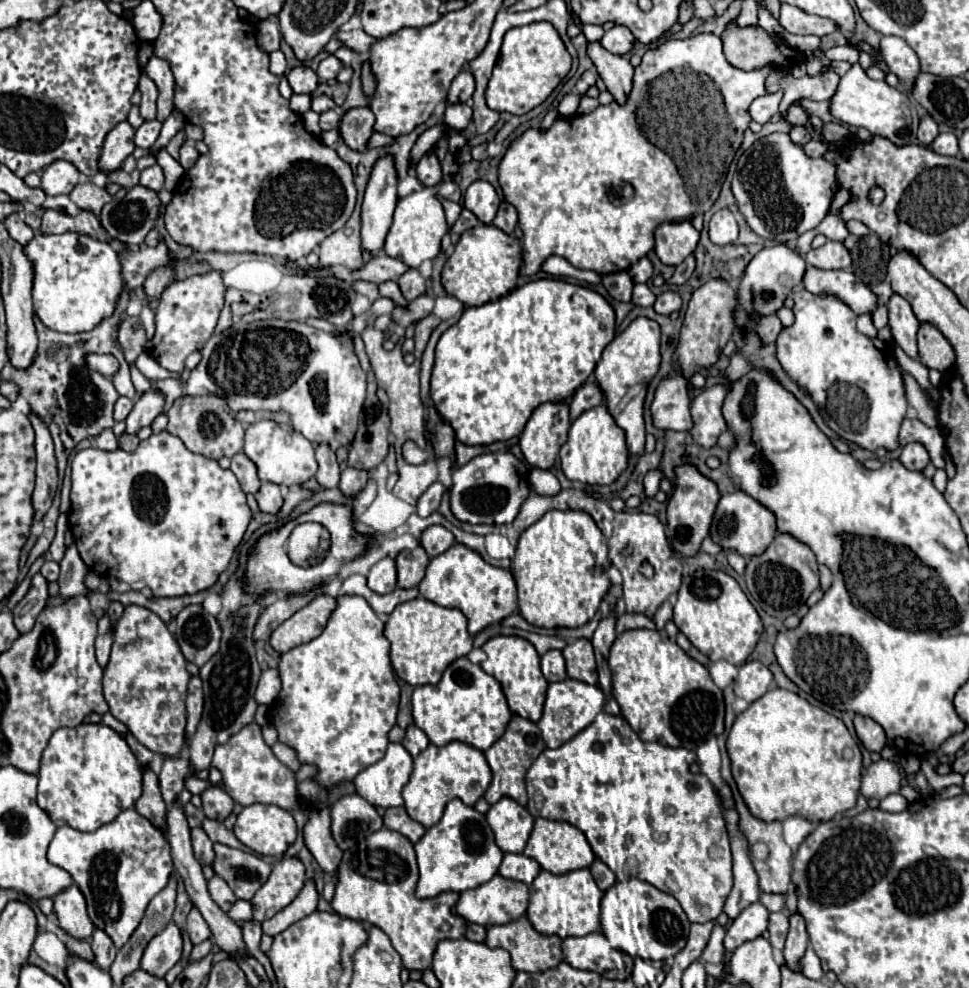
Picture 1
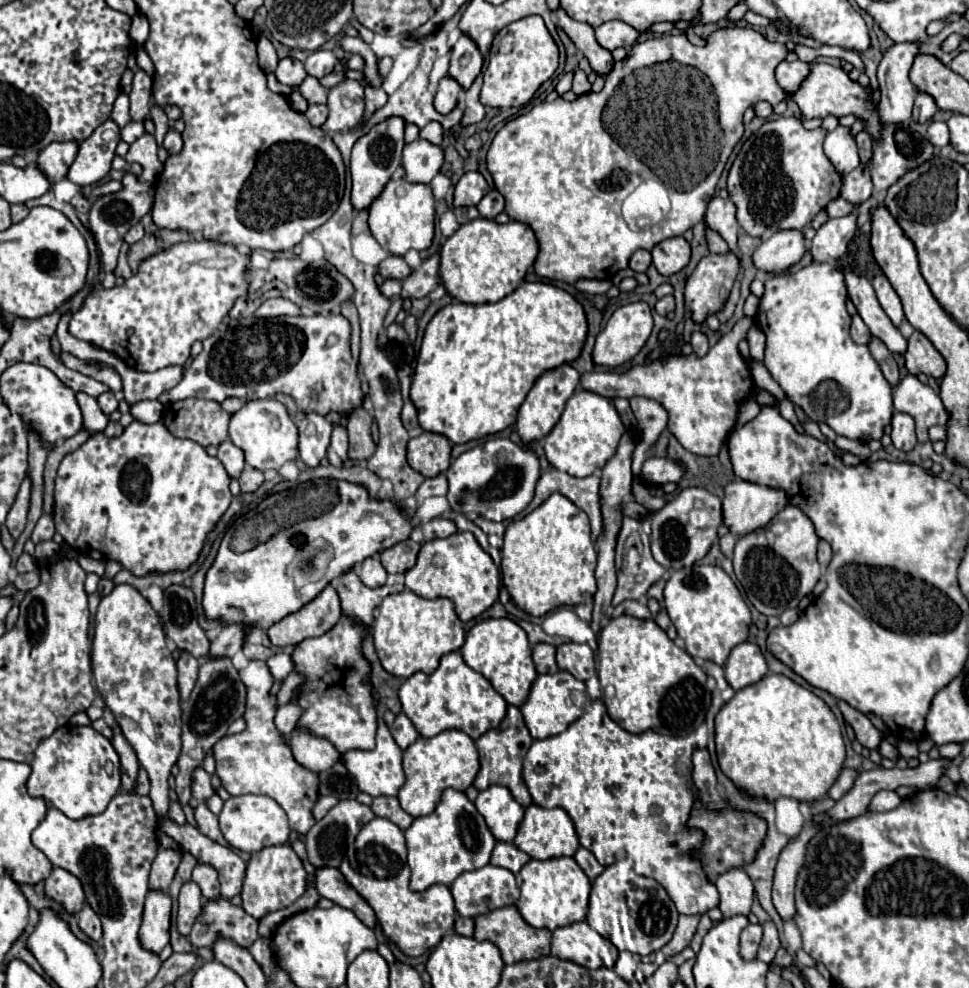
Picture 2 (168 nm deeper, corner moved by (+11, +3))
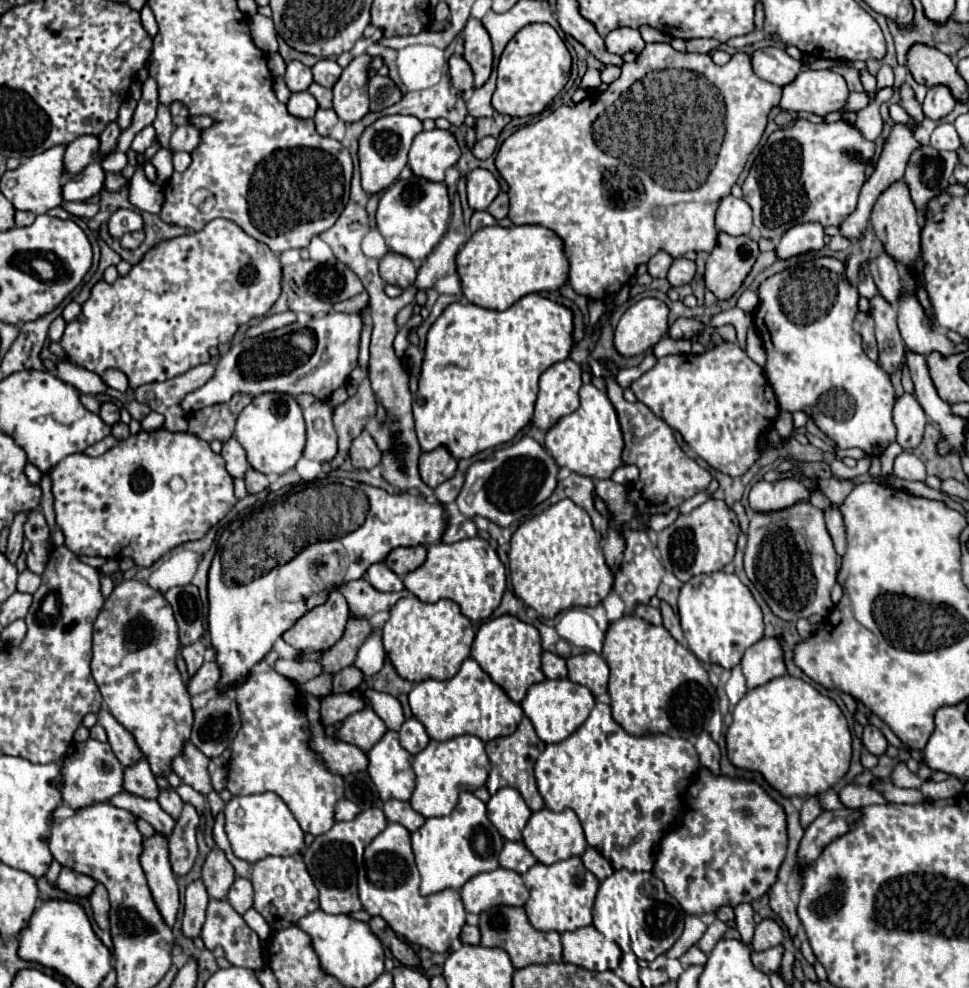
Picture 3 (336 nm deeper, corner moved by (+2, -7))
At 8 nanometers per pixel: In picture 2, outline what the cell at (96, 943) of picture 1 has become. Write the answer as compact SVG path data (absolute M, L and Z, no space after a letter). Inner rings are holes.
M84 903L84 907L82 907L80 913L78 913L78 925L80 925L80 929L82 929L90 939L94 939L94 941L100 941L100 939L102 939L100 919L98 919L98 915L92 911L92 907L86 905L86 903Z

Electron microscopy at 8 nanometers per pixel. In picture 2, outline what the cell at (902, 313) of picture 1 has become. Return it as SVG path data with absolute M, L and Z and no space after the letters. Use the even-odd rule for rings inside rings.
M878 273L878 275L872 279L872 285L874 285L876 297L878 297L882 309L884 309L886 315L892 319L892 323L896 323L896 327L900 327L900 323L902 323L902 319L904 319L904 311L902 311L900 297L898 297L898 293L894 291L894 287L890 285L888 277L886 277L884 273Z

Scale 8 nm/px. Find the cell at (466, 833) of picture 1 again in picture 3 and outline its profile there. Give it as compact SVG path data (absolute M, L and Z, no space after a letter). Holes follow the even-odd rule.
M463 791L457 807L447 817L431 817L411 835L417 869L421 873L421 895L433 895L443 889L461 889L471 877L499 867L503 837L487 817L485 803L473 793Z

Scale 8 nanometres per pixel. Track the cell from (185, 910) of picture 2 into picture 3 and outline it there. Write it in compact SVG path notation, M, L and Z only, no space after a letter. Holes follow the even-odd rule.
M193 881L185 891L185 915L183 915L183 935L189 939L197 939L201 935L201 927L205 923L209 895L201 881Z

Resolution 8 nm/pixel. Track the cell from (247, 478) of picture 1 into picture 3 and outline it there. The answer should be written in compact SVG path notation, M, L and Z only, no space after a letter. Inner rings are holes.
M231 437L227 443L223 443L221 455L227 463L227 471L231 473L231 477L245 477L245 473L249 469L249 461L247 461L245 449L237 443L235 437Z

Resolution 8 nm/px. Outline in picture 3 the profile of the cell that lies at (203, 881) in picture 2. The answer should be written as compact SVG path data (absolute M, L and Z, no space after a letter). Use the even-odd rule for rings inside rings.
M211 849L211 853L205 859L203 865L203 885L209 893L209 897L213 899L225 899L229 893L229 887L235 881L235 871L231 867L231 863L225 859L221 849Z

